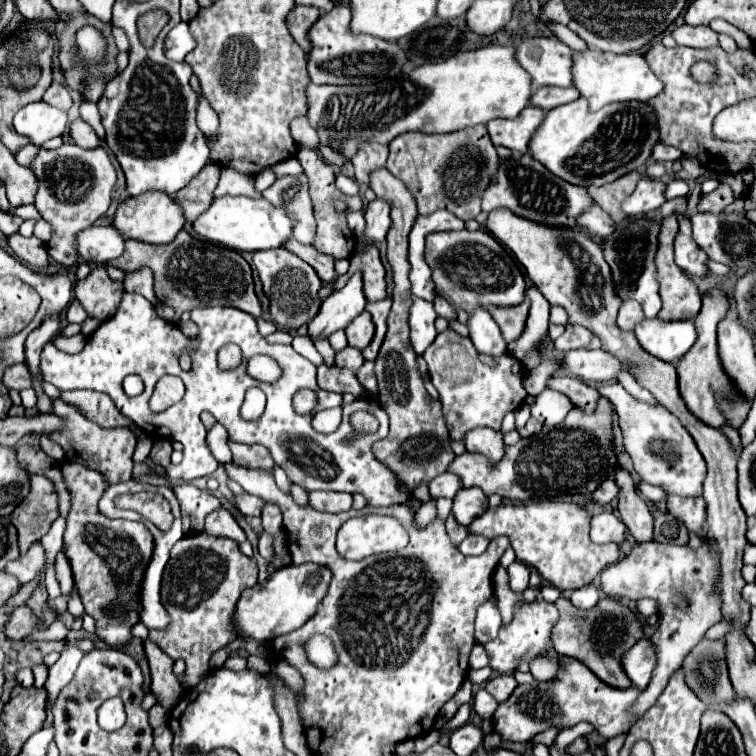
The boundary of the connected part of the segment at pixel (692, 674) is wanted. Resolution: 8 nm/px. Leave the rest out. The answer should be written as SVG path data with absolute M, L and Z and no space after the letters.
M703 638L683 660L685 684L707 704L721 706L735 698L733 686L727 676L725 640Z

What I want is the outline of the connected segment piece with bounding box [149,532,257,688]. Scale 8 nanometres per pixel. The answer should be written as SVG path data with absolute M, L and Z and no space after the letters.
M205 532L185 536L181 538L173 548L169 562L163 572L161 580L161 604L165 606L171 622L165 630L149 630L149 638L159 644L159 648L173 660L183 658L187 664L187 688L197 686L207 674L209 674L209 658L213 652L223 648L227 642L235 640L233 626L231 626L231 616L235 612L235 604L245 588L251 588L257 584L257 564L253 558L247 558L241 550L239 544L229 540L229 538L213 538Z

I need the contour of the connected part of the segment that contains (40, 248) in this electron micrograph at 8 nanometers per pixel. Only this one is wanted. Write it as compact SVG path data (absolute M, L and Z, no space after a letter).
M19 232L9 236L9 246L13 248L13 252L19 256L19 260L23 260L25 264L29 264L33 270L43 272L49 264L47 260L47 252L45 252L45 244L31 236L31 238L23 238Z

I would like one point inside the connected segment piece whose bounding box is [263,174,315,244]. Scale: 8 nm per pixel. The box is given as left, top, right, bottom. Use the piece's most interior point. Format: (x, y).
(290, 192)

